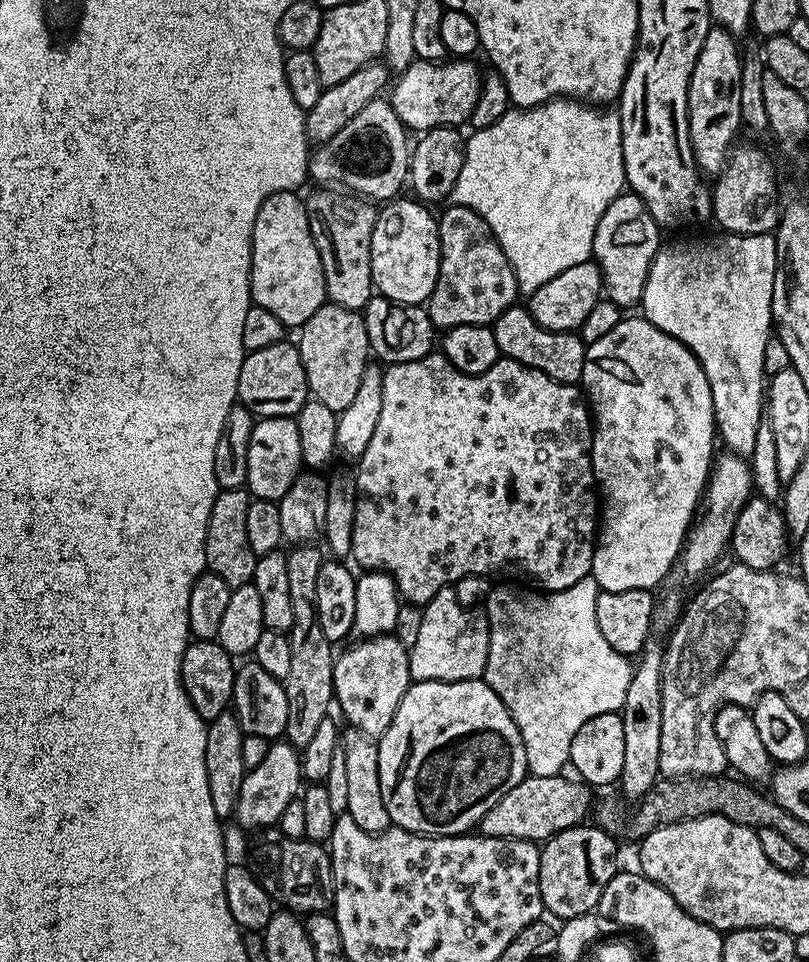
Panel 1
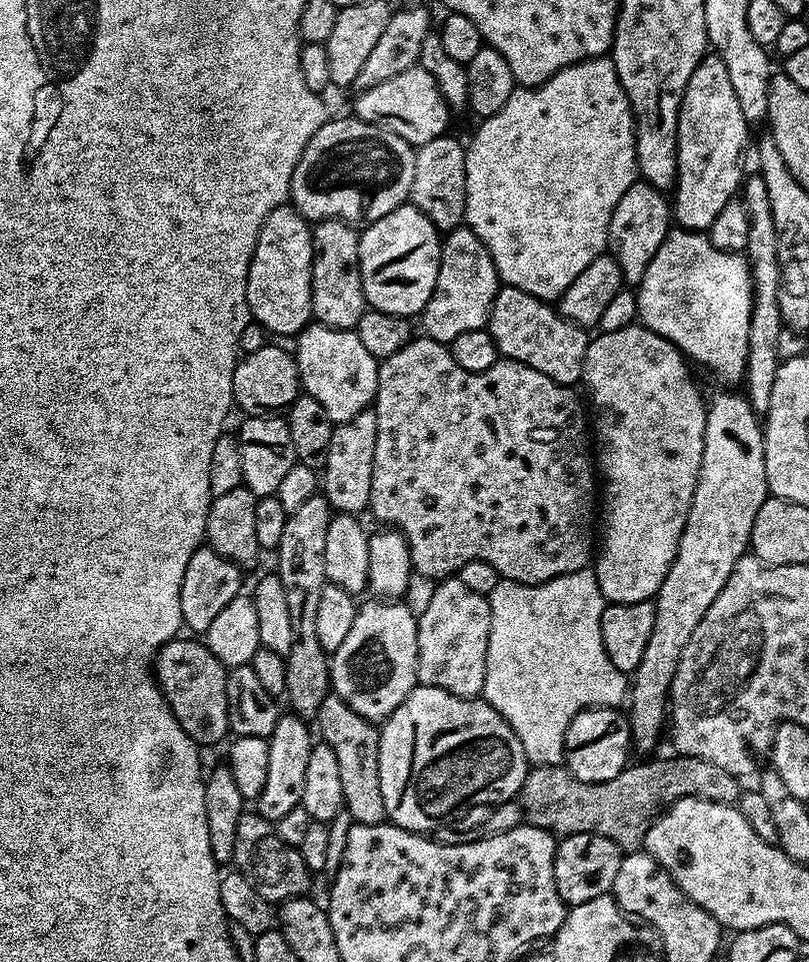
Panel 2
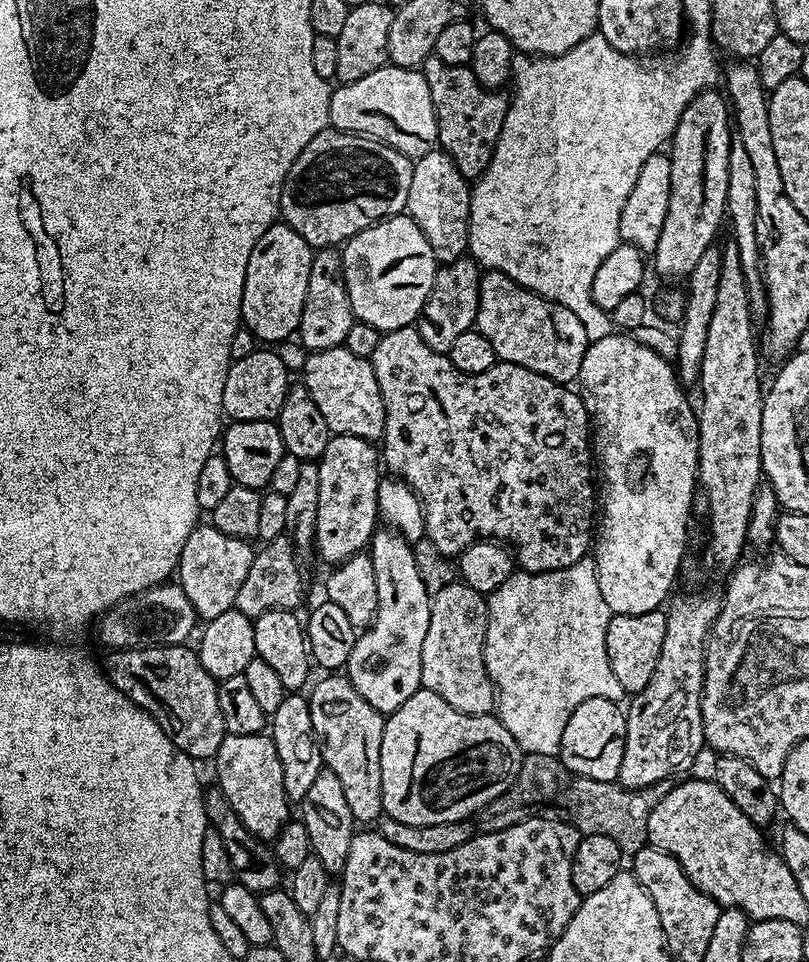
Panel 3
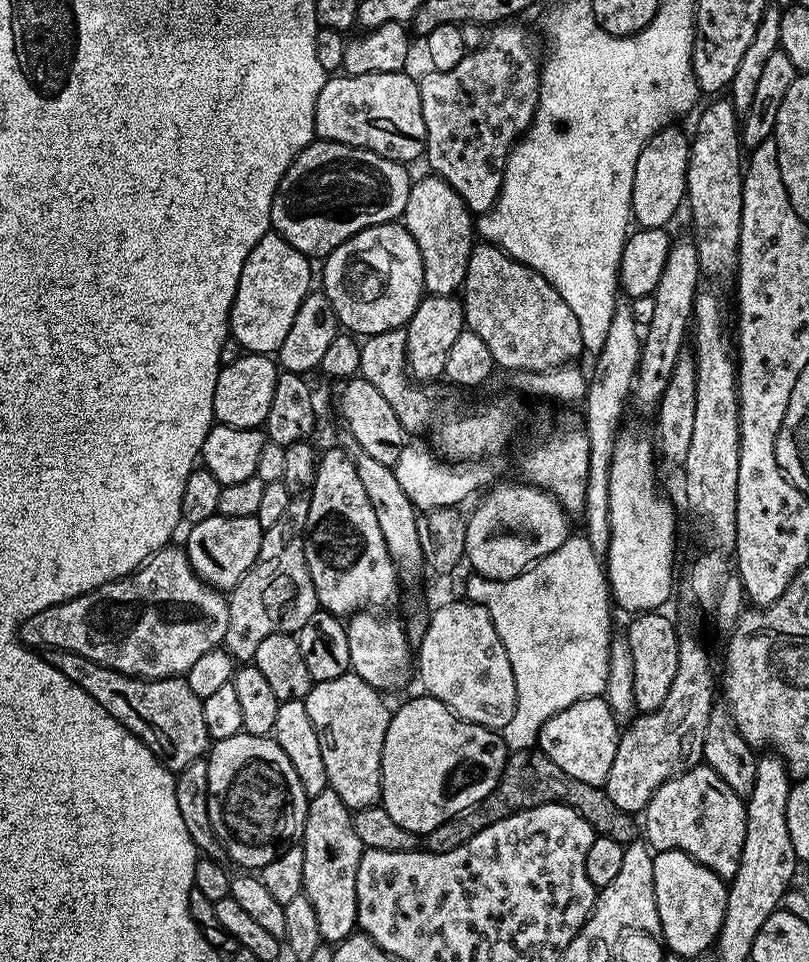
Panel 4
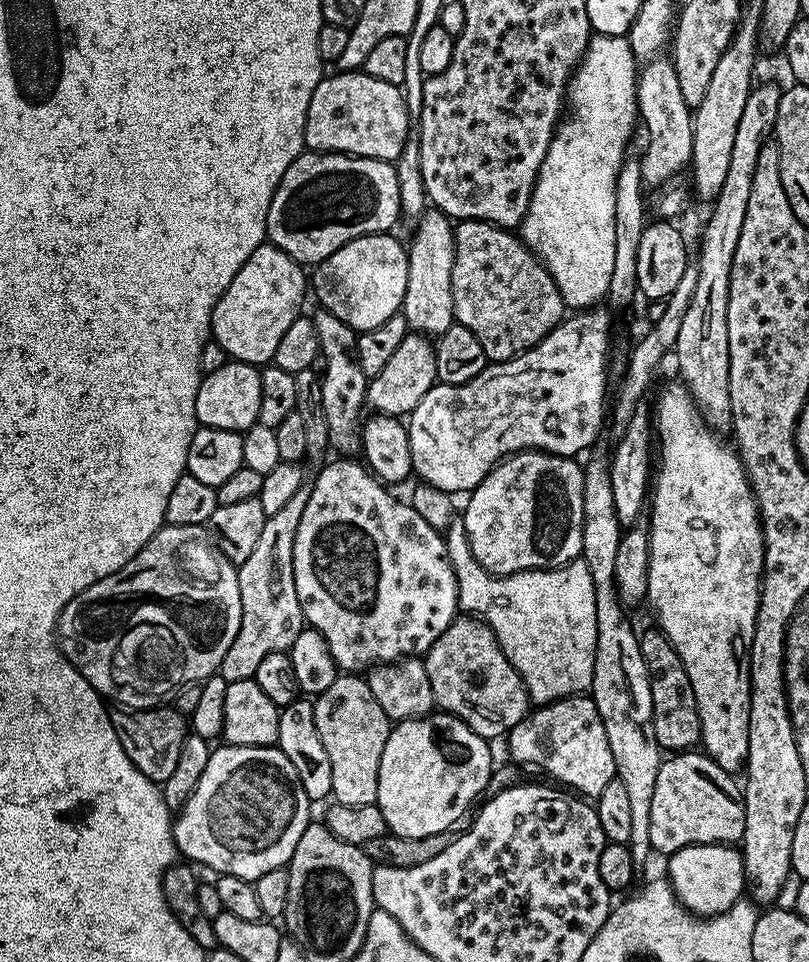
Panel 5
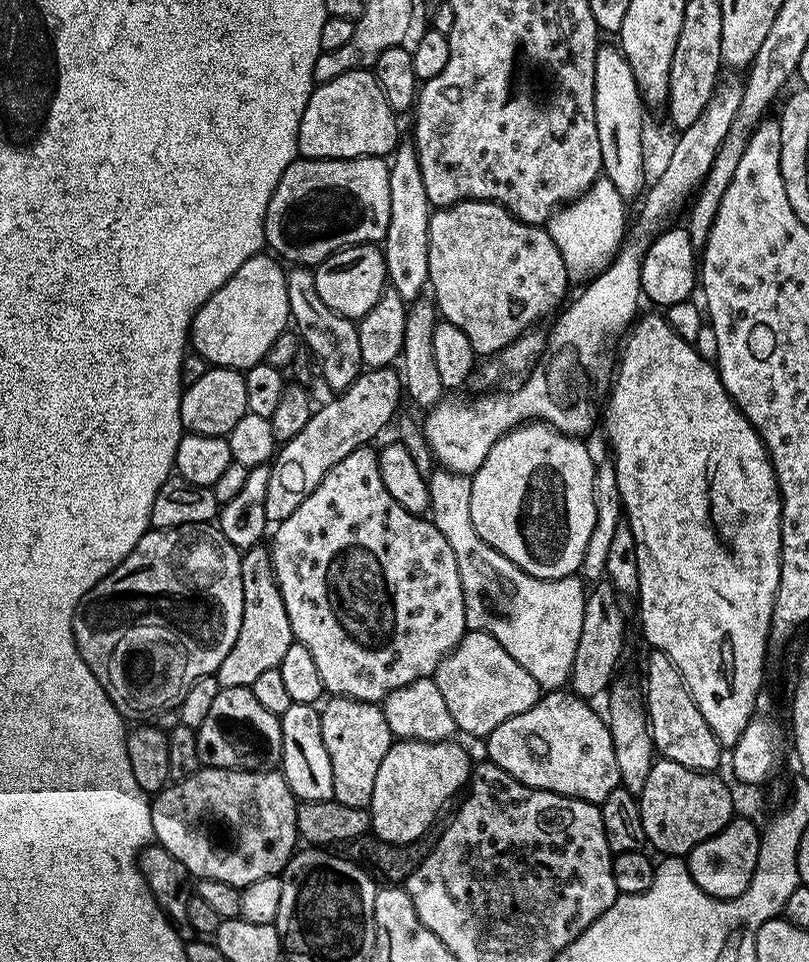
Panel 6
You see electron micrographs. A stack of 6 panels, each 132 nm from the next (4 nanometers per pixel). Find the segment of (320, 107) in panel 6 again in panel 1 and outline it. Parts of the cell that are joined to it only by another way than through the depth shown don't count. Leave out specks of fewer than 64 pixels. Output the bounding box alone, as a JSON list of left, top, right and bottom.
[390,58,482,134]

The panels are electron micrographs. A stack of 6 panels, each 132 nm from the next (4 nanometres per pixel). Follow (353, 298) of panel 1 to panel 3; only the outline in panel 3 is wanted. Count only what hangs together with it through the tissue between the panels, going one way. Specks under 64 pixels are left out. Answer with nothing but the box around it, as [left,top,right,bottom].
[298,247,354,352]

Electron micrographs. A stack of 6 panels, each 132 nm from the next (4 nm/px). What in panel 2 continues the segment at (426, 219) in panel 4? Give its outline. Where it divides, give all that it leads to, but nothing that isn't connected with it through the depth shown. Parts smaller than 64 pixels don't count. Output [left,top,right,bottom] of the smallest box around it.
[410,134,467,232]

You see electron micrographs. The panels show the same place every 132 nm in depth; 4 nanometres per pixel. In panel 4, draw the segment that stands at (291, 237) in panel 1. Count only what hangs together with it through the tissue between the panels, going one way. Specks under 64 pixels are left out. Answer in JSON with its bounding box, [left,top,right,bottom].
[228,230,313,353]

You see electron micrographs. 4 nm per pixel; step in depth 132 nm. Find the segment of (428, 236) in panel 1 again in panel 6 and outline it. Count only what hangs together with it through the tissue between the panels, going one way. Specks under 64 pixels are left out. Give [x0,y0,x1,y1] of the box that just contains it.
[314,244,389,322]

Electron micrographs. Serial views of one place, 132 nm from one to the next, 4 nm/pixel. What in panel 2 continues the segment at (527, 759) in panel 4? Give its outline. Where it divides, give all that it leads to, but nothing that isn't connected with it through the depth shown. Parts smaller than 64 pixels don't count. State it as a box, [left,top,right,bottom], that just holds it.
[518,754,742,853]

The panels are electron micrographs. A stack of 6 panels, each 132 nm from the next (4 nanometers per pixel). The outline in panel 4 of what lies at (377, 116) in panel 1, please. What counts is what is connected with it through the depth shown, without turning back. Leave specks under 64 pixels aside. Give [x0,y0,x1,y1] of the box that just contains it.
[272,138,413,256]

